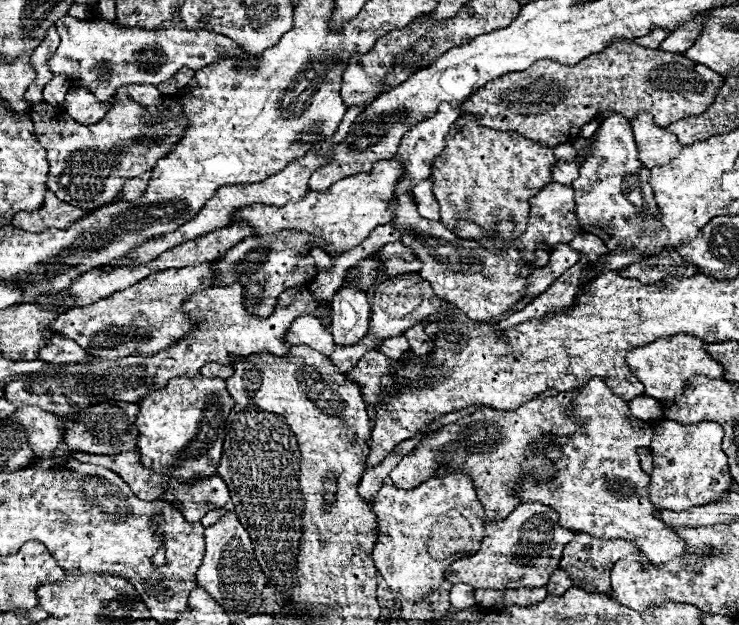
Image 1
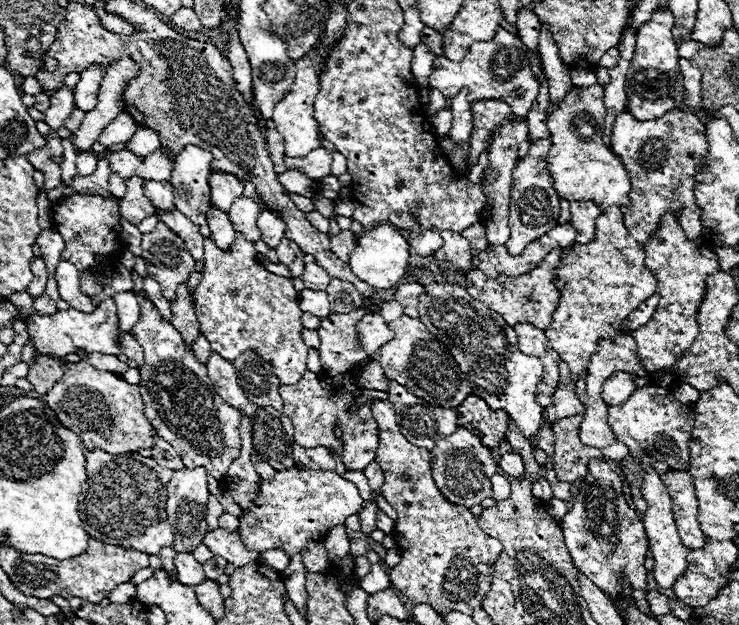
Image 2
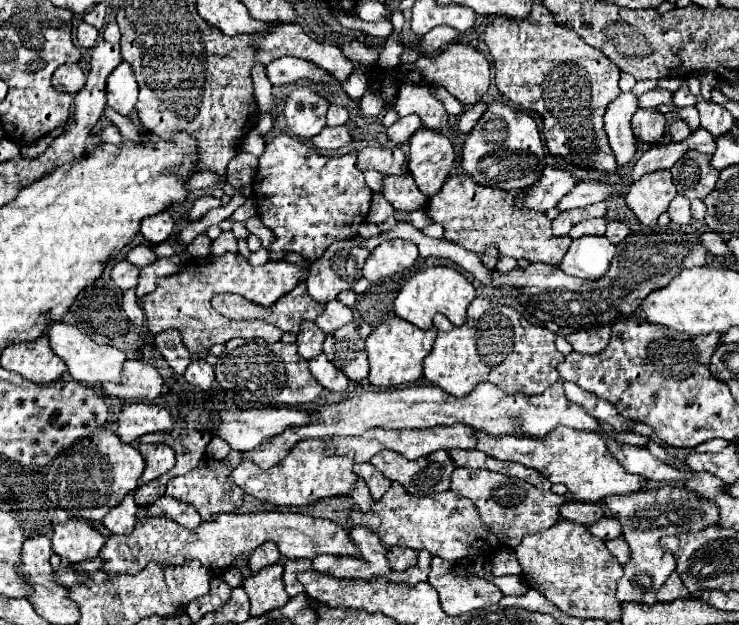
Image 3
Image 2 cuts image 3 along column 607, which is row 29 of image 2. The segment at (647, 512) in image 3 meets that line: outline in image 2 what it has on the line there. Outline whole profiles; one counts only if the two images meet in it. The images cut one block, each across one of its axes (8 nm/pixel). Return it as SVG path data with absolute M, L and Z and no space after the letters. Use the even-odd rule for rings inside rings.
M498 28L494 40L490 40L490 42L474 42L470 46L468 54L460 62L448 60L444 56L436 56L432 74L428 78L428 86L434 90L440 90L446 100L454 98L460 92L460 88L468 88L470 102L488 100L488 98L504 100L512 108L512 112L520 118L526 118L534 98L538 96L538 88L540 88L538 80L534 78L534 74L530 70L526 46L522 44L522 40L516 34L512 34L504 28Z

